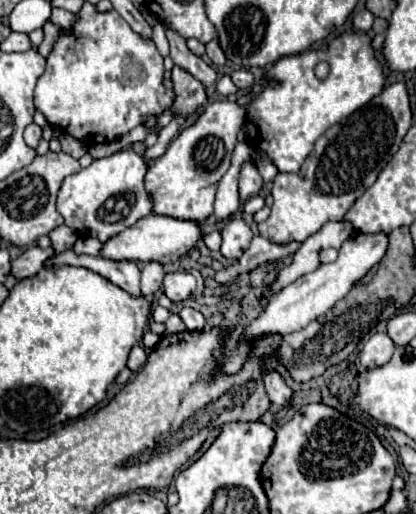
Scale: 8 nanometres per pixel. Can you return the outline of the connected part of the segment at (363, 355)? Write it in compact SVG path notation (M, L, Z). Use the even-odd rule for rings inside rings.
M374 334L364 344L360 352L360 362L364 368L372 370L386 364L392 358L392 352L394 352L394 342L388 338L388 334Z

